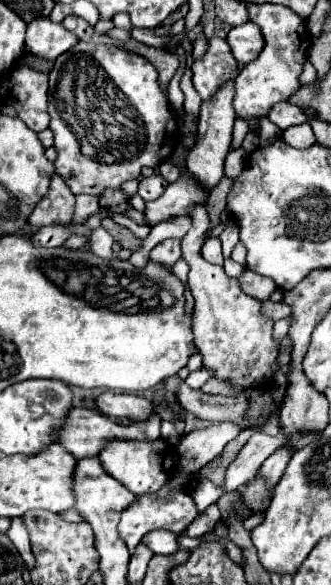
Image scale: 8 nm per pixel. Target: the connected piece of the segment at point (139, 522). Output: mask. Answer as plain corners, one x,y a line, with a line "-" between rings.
171,487
167,497
155,497
153,493
137,495
135,503
131,503
127,509
123,509
117,529
119,529
119,537
125,541
125,545
133,553
135,547
139,545
141,537
147,531
167,529
167,531
173,531
173,533
183,533
189,527
189,523
195,519
195,515
197,515
197,505
195,505
193,497
189,495
189,491
185,487

